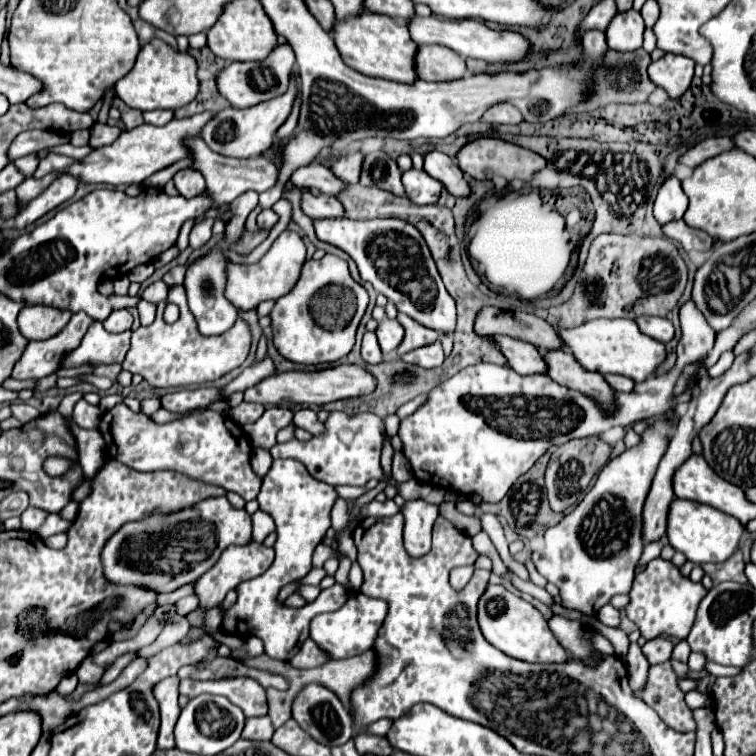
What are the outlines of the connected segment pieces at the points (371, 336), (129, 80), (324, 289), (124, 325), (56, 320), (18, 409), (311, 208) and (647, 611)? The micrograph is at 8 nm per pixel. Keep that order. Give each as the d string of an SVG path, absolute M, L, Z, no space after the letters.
M365 332L365 336L363 336L363 346L361 346L361 356L363 356L365 362L371 362L371 364L377 364L377 362L383 360L383 354L381 354L381 350L379 350L375 332Z
M151 40L145 44L135 60L135 66L129 74L125 74L117 84L115 92L117 96L131 108L137 108L141 112L145 110L157 110L157 108L169 108L177 110L185 104L189 104L199 90L197 80L197 60L189 52L173 50L163 40Z
M325 254L321 260L307 260L295 288L281 296L271 310L273 342L285 358L299 364L335 362L353 348L367 302L367 290L351 278L345 260L333 254Z
M113 310L105 320L103 320L103 326L107 332L125 332L125 330L131 330L131 324L133 324L133 316L129 314L129 310Z
M23 306L23 310L17 316L19 332L27 340L47 340L55 334L59 334L71 314L67 310L55 310L47 306Z
M15 402L11 404L11 412L13 412L13 418L17 418L21 424L27 424L31 422L33 418L39 416L39 410L29 406L29 404L23 404L23 402Z
M303 194L301 208L313 220L319 220L319 218L343 218L345 216L343 204L337 198L323 196L323 194L317 196L317 198L313 194Z
M655 558L635 574L633 586L627 594L629 604L625 606L625 612L627 612L627 618L633 624L637 624L637 628L641 630L641 636L647 640L663 634L675 636L675 638L687 638L695 622L697 608L705 598L705 594L707 594L705 586L701 582L691 582L691 578L683 576L671 560Z

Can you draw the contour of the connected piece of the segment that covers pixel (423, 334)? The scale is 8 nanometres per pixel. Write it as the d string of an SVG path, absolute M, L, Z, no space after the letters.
M399 314L397 320L405 328L405 338L399 344L399 348L397 348L397 354L399 356L403 356L405 352L411 352L411 350L415 350L419 346L431 344L431 342L435 342L439 338L439 332L437 330L427 330L425 326L421 326L419 322L415 322L407 314Z

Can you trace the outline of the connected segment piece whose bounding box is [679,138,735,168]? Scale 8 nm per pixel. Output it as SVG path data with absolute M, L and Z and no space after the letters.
M709 138L709 140L703 140L699 142L697 146L693 146L687 154L681 156L681 164L689 166L689 168L695 168L699 164L703 164L705 160L721 154L721 152L727 152L727 150L733 150L735 148L735 142L733 138Z

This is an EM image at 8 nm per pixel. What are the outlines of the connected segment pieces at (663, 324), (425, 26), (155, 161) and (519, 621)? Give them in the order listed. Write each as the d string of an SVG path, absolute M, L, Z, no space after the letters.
M647 316L647 318L637 318L635 322L639 324L639 328L641 328L643 334L651 334L651 338L655 338L659 342L665 342L667 344L675 336L675 326L667 318Z
M415 16L409 22L409 30L411 38L417 44L441 44L465 58L485 60L489 64L519 64L525 62L533 50L533 46L529 46L529 38L525 38L521 32L493 30L479 20L437 20L435 16L429 18Z
M203 112L195 114L191 118L183 120L171 120L165 126L151 126L141 124L133 130L125 130L113 144L95 148L89 156L85 156L81 162L73 164L71 168L63 170L71 176L77 176L81 182L93 182L93 184L111 184L111 186L129 186L129 184L141 184L147 176L159 172L161 168L167 168L169 164L187 158L187 138L199 138L199 130L215 116L215 112Z
M489 584L479 598L477 622L485 640L511 658L527 662L565 662L569 656L567 650L555 638L555 634L549 630L549 624L541 616L541 612L527 600L503 588L501 584Z

